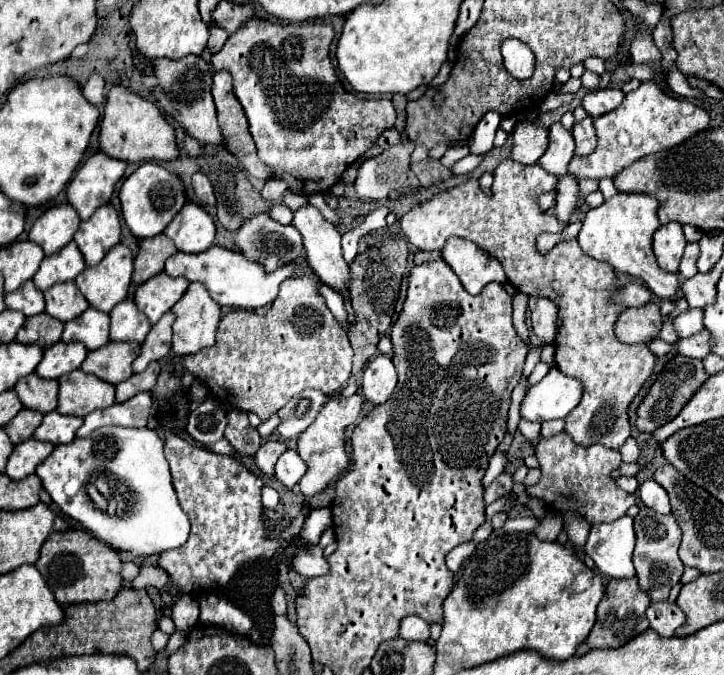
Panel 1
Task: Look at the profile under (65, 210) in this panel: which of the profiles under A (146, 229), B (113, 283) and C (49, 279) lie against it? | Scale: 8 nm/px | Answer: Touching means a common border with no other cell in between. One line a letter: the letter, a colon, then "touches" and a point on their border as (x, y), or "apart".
A: apart
B: apart
C: touches (59, 249)

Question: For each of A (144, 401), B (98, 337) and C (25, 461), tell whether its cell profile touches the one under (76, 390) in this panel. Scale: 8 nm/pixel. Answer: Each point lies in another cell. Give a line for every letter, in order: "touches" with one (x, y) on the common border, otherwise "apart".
A: touches (99, 409)
B: apart
C: apart

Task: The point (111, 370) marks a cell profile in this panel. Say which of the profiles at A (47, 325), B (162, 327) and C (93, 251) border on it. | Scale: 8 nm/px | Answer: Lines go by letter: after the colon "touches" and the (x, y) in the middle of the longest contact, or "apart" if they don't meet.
A: apart
B: touches (135, 357)
C: apart

